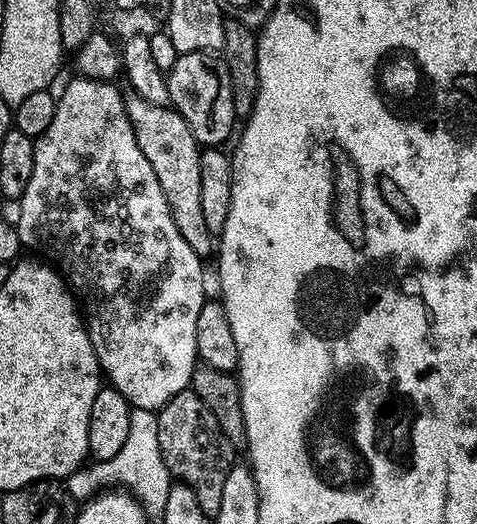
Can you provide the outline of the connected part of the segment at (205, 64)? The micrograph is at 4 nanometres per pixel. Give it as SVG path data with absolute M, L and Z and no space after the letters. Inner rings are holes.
M182 52L175 66L167 73L165 81L169 91L169 104L173 111L187 122L191 134L195 134L198 145L221 146L229 135L232 137L233 123L238 123L235 103L232 102L231 78L224 63L203 52Z

